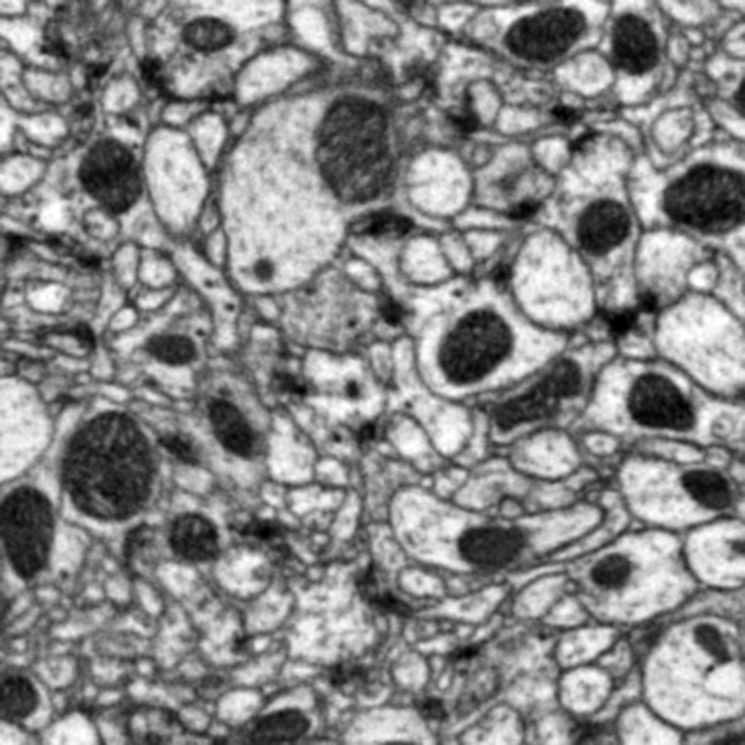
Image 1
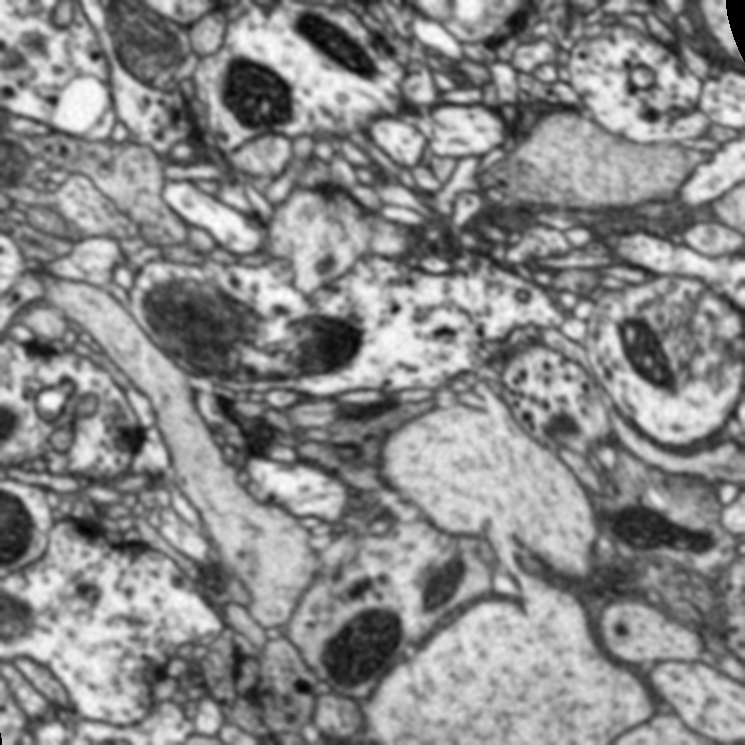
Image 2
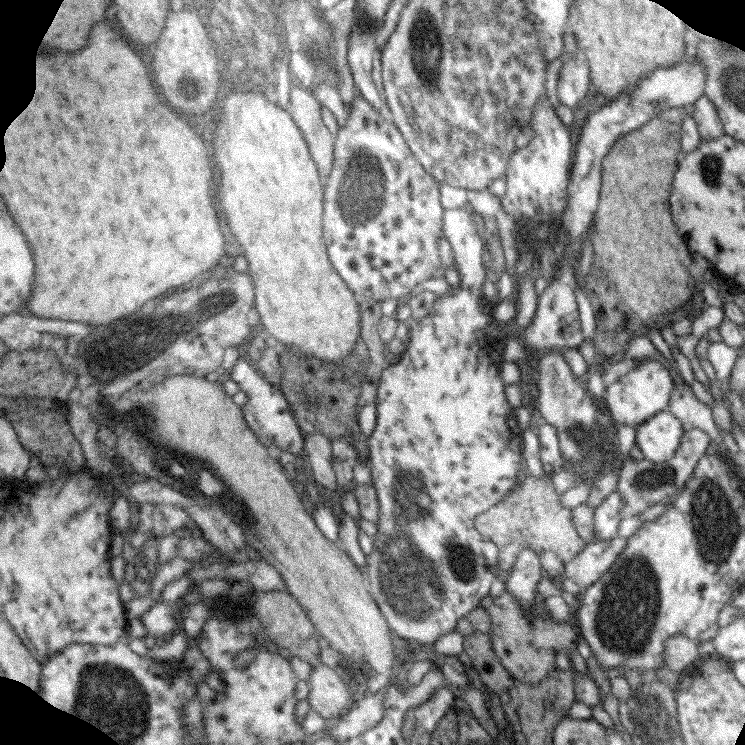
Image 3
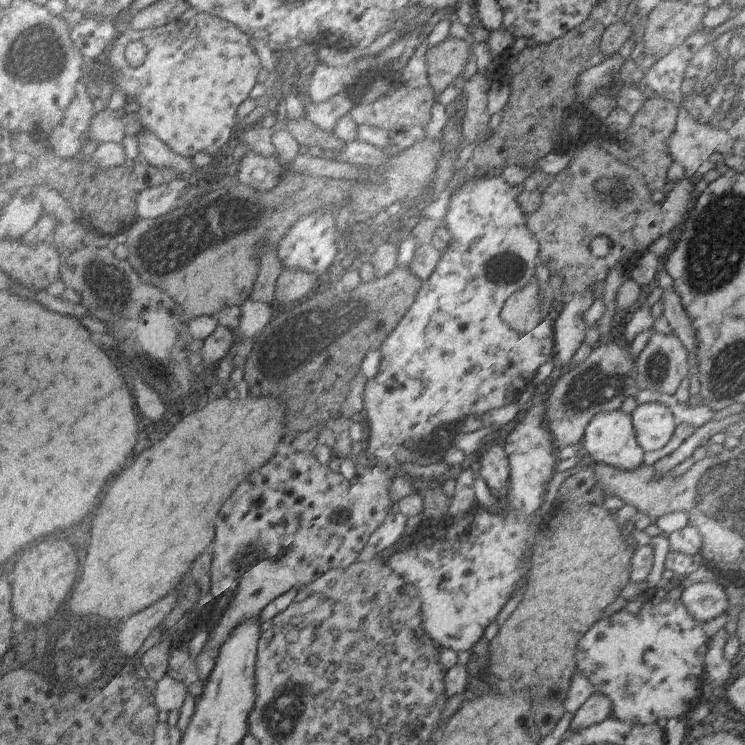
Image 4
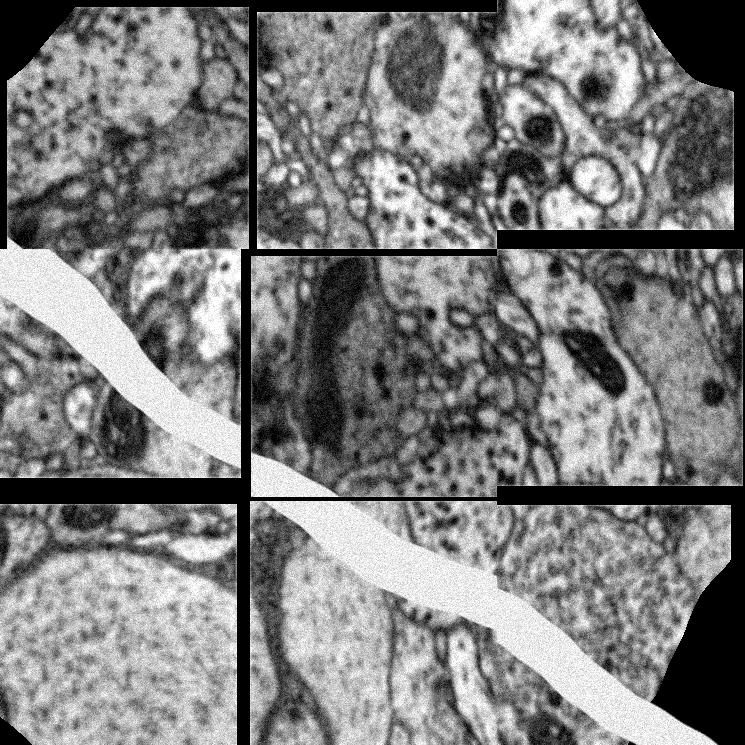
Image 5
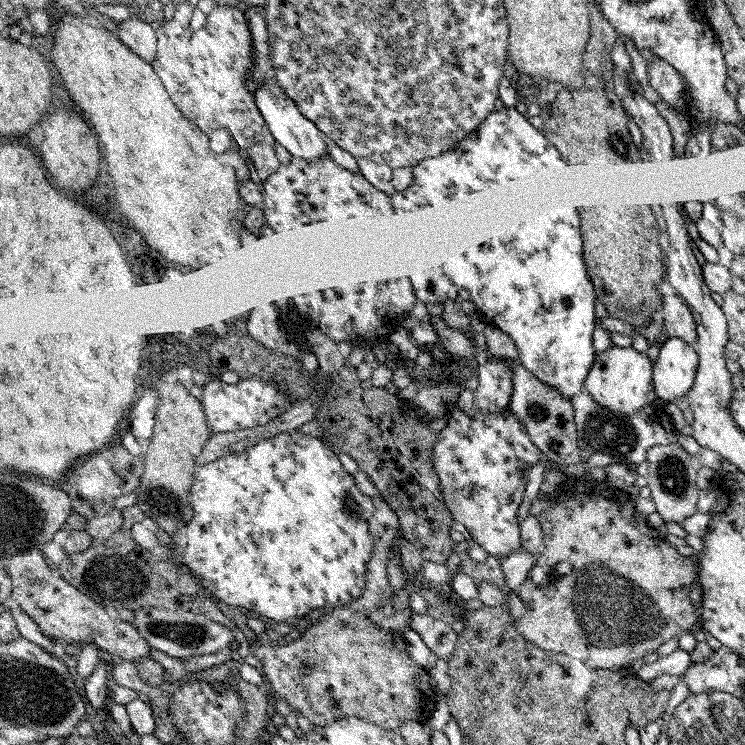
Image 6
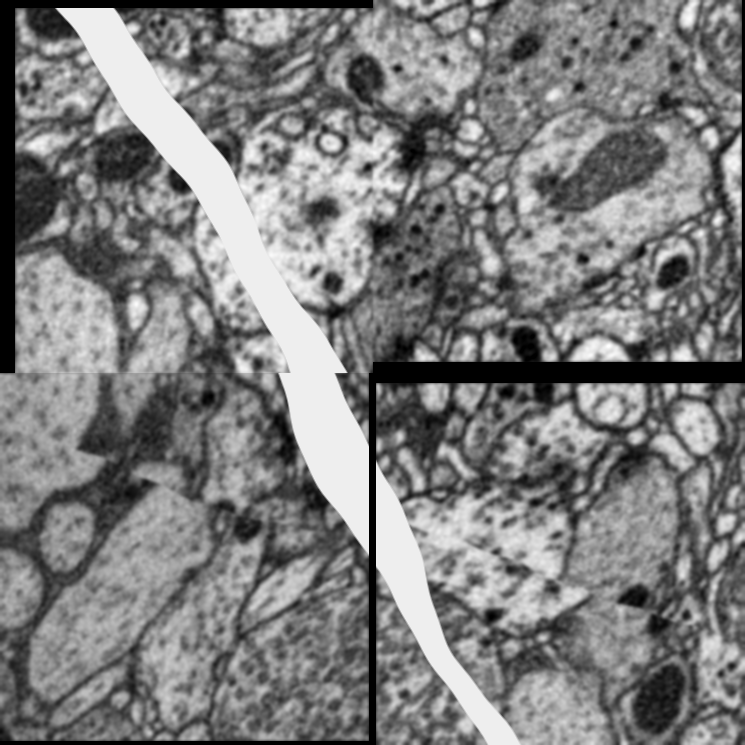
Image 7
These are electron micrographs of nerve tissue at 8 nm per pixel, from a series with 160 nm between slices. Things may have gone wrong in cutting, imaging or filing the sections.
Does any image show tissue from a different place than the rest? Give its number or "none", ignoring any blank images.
1

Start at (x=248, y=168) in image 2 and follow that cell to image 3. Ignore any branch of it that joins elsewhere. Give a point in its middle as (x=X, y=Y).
(x=594, y=561)

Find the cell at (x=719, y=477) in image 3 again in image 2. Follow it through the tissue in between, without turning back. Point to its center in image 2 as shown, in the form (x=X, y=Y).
(x=281, y=64)

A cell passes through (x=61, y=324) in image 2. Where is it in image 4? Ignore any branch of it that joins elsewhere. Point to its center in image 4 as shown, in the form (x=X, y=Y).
(x=446, y=63)

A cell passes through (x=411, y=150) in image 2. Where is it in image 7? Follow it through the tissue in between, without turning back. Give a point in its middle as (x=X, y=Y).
(x=696, y=423)

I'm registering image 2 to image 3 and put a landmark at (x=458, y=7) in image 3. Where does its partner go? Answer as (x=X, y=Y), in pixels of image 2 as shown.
(x=727, y=363)

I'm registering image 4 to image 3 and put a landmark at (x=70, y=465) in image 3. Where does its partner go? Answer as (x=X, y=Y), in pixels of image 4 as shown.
(x=161, y=178)

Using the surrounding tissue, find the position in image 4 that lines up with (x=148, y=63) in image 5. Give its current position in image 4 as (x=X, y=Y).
(x=413, y=1)

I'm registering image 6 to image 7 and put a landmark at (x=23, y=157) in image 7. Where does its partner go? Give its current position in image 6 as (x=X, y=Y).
(x=9, y=565)

